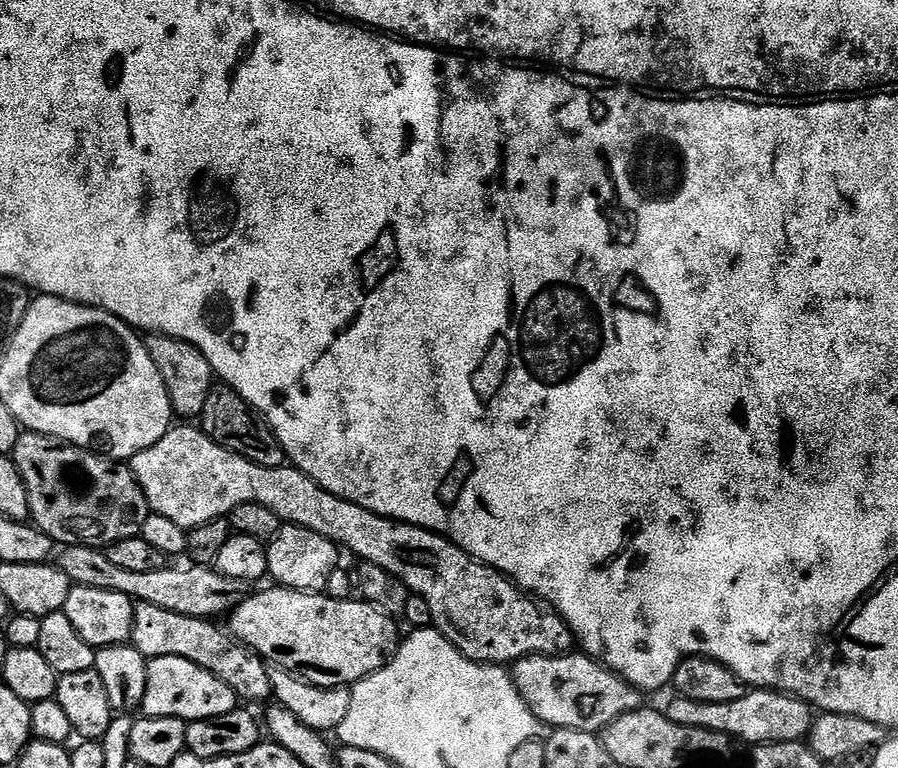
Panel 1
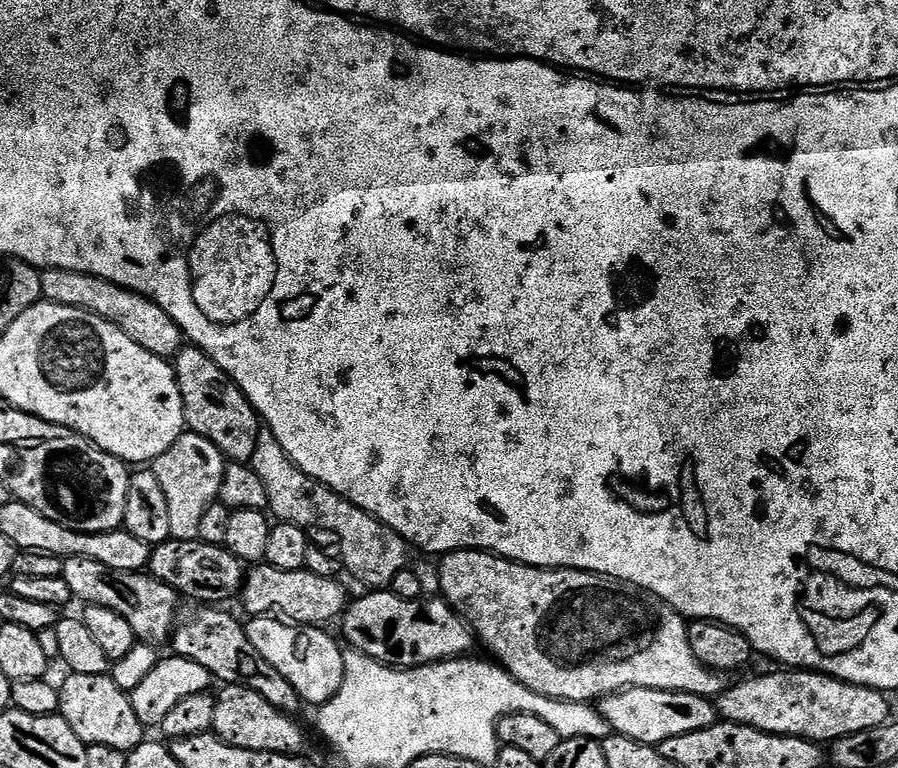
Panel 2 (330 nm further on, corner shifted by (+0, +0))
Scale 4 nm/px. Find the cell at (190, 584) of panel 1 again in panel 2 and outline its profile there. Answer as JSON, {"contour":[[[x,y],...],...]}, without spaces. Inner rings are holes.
{"contour":[[[261,562],[245,575],[242,601],[249,617],[272,616],[301,626],[328,626],[331,620],[339,621],[350,603],[339,579],[319,576],[307,570],[278,570]]]}

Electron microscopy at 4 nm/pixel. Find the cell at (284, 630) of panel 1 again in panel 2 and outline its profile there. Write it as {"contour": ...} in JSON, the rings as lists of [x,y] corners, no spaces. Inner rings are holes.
{"contour":[[[372,590],[361,600],[353,599],[344,610],[342,625],[344,624],[344,640],[353,652],[361,652],[379,664],[386,664],[389,668],[424,668],[427,664],[441,664],[443,660],[455,660],[463,657],[474,645],[472,629],[460,619],[460,615],[453,610],[448,601],[443,598],[428,600],[403,600],[391,590]]]}

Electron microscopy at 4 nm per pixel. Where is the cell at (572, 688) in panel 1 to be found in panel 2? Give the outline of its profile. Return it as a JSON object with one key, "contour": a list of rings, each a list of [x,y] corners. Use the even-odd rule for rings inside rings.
{"contour":[[[625,688],[623,692],[606,696],[599,701],[598,711],[615,735],[634,738],[634,742],[653,746],[659,746],[668,738],[678,738],[680,734],[694,734],[694,730],[706,730],[718,720],[715,703],[707,696],[649,688]]]}

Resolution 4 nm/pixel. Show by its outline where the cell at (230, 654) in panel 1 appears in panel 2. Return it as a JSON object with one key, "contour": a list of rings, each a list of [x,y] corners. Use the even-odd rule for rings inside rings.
{"contour":[[[69,556],[64,560],[64,581],[70,586],[73,597],[81,600],[81,605],[97,604],[114,610],[126,623],[134,629],[137,641],[153,646],[167,645],[171,641],[177,627],[176,600],[178,593],[161,580],[144,572],[119,572],[102,562],[94,562],[90,558]]]}

